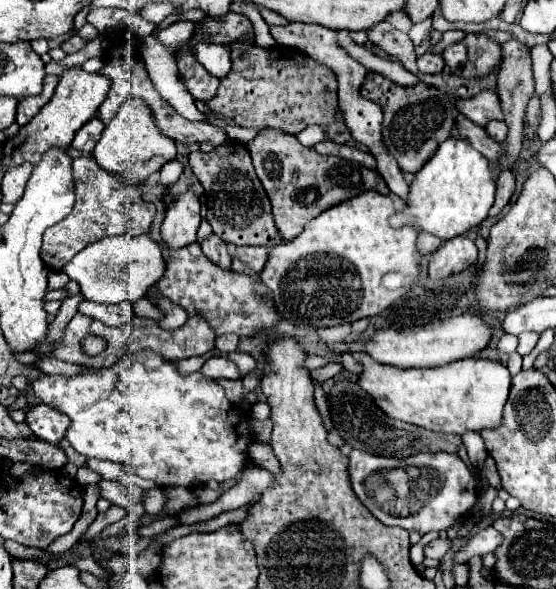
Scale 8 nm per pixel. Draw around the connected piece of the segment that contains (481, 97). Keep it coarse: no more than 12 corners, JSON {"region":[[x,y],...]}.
{"region":[[480,91],[456,99],[456,107],[476,125],[504,119],[498,95]]}

